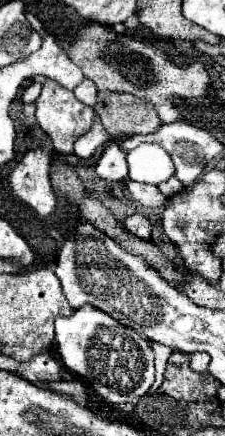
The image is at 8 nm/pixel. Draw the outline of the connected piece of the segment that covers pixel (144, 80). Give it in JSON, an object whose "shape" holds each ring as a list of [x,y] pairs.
{"shape":[[[89,24],[79,30],[77,40],[67,50],[69,58],[83,70],[83,74],[95,82],[97,90],[129,92],[133,96],[149,100],[161,118],[161,122],[181,120],[179,110],[173,106],[173,98],[199,98],[205,96],[209,86],[209,74],[203,62],[193,62],[187,68],[175,66],[167,54],[151,44],[135,40],[125,34],[117,34],[105,24]]]}

